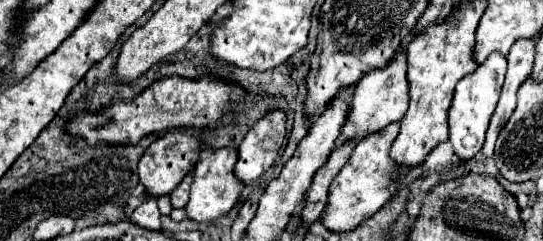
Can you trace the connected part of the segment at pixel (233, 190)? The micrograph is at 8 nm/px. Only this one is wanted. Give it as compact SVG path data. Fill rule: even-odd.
M218 148L194 166L194 182L190 188L190 202L186 206L188 218L196 222L214 222L216 218L228 214L242 192L242 182L234 176L234 164L238 162L238 152L234 148Z

